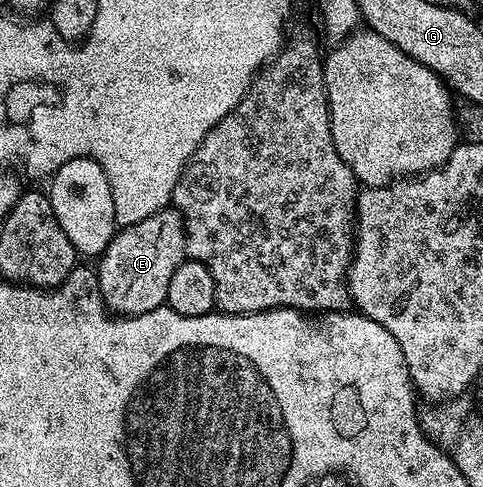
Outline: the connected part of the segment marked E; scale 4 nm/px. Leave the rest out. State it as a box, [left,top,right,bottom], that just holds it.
[95,208,186,316]

